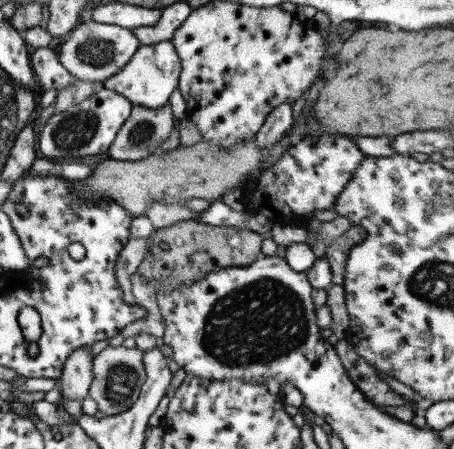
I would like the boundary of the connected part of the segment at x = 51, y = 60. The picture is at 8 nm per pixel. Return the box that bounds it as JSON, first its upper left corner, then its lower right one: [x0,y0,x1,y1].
[30,47,74,91]

